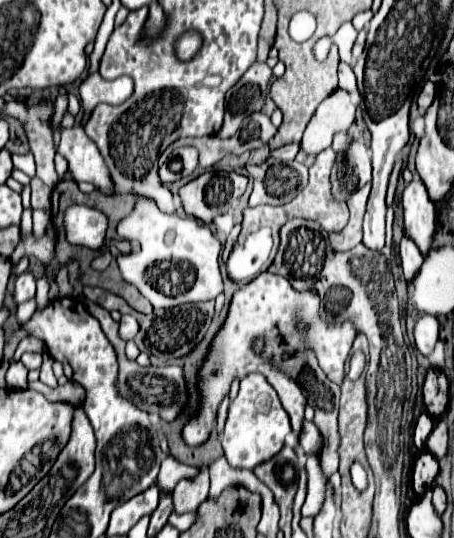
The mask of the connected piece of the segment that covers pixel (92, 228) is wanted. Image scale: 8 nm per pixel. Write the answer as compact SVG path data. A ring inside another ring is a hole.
M71 205L63 215L63 227L71 245L97 251L105 243L107 215L87 205Z

